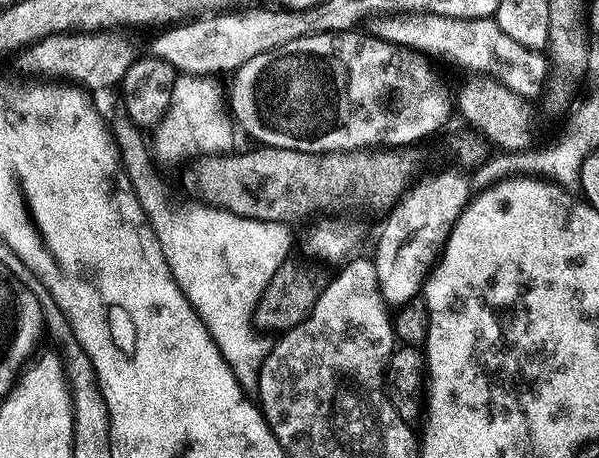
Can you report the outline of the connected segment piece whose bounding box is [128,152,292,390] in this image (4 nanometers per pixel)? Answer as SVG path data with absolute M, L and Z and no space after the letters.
M152 152L136 156L136 164L132 164L132 173L128 175L132 190L140 199L152 233L158 238L176 287L202 318L241 388L255 389L270 344L254 329L253 316L263 291L288 260L288 239L292 236L288 228L291 227L278 220L242 218L204 202L195 202L189 208L175 208L168 204L168 192L153 160Z

